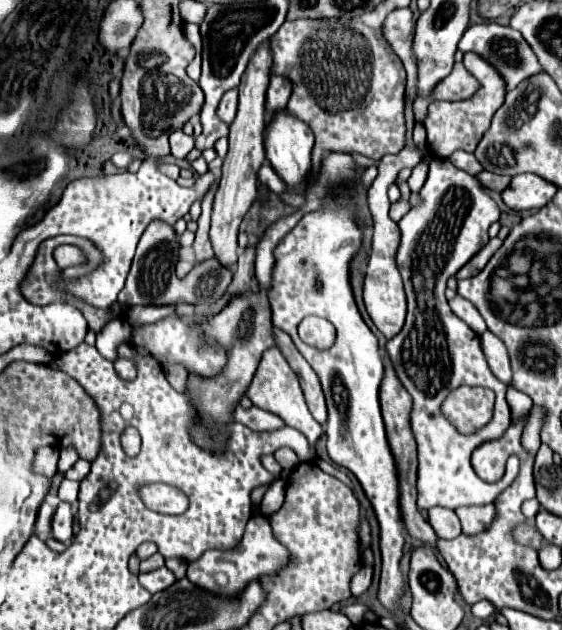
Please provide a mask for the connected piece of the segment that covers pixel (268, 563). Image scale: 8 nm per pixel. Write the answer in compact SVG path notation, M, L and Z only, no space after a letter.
M270 484L255 488L251 493L251 500L253 503L259 503L258 515L251 517L245 527L245 535L235 549L231 551L205 551L197 561L191 561L187 567L187 577L189 581L193 581L195 585L201 585L213 593L219 595L237 595L249 581L259 579L263 575L269 575L273 571L279 571L281 567L285 567L289 563L289 555L285 555L285 547L271 537L271 526L267 517L261 513L261 499Z

